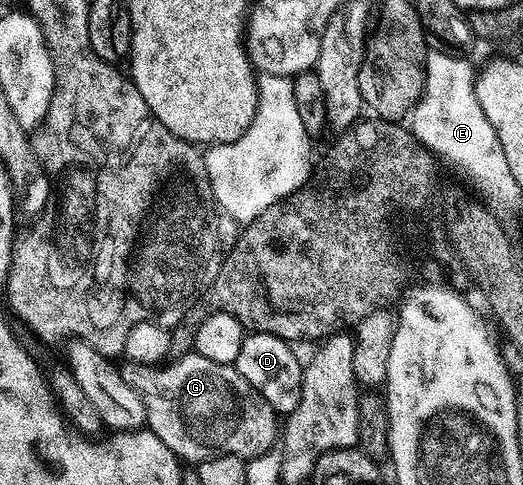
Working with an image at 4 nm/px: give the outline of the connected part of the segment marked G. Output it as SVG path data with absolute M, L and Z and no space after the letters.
M198 353L178 356L171 362L153 367L128 362L122 372L127 384L143 398L149 430L161 437L161 441L165 441L168 449L184 464L198 465L222 455L236 455L250 461L266 454L274 441L276 444L281 429L276 411L271 408L269 401L265 401L265 397L261 397L261 393L253 389L253 385L249 385L249 381L245 381L245 377L241 377L241 373L237 373L234 365L218 363Z

